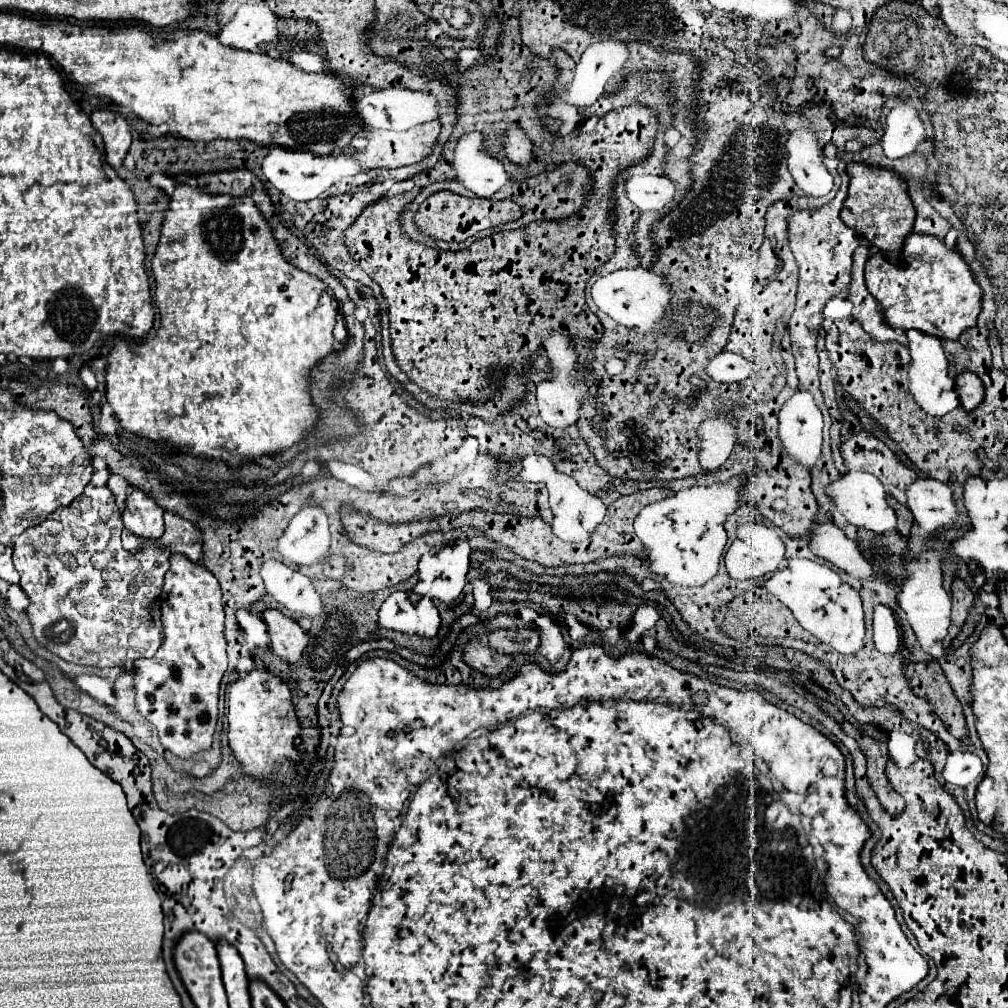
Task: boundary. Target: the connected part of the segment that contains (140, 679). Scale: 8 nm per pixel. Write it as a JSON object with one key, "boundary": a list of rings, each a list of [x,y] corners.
{"boundary":[[[171,555],[171,567],[165,573],[163,593],[159,597],[161,621],[163,621],[163,643],[153,659],[133,661],[133,687],[137,711],[157,729],[161,745],[181,759],[189,759],[195,753],[209,751],[217,727],[217,699],[219,683],[227,669],[227,641],[223,635],[223,601],[219,581],[203,565],[191,563],[185,555]]]}

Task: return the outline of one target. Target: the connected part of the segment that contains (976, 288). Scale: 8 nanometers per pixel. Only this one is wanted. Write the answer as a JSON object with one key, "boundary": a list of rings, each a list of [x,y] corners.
{"boundary":[[[911,233],[907,237],[907,243],[903,247],[903,253],[897,263],[887,261],[887,257],[877,251],[869,257],[865,267],[865,283],[869,293],[879,301],[885,319],[891,327],[899,329],[919,329],[925,333],[931,333],[939,339],[957,339],[965,329],[973,327],[977,323],[977,315],[981,313],[981,285],[977,283],[973,271],[965,263],[963,255],[957,249],[949,249],[939,237],[929,235],[917,235]]]}

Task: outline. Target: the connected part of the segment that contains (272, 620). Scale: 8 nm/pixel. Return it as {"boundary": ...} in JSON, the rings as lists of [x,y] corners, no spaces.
{"boundary":[[[267,609],[263,619],[267,623],[273,653],[287,665],[299,665],[303,651],[307,649],[307,633],[303,633],[303,629],[291,617],[285,617],[275,609]]]}

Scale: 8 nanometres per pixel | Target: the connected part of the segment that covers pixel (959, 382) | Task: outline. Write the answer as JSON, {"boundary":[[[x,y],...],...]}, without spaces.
{"boundary":[[[959,373],[955,379],[955,389],[965,411],[973,411],[983,401],[983,381],[975,373]]]}

